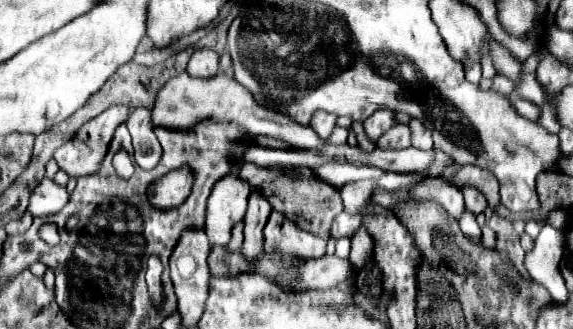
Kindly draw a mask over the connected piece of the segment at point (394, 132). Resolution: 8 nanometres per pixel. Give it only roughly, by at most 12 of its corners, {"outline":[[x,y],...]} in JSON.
{"outline":[[392,126],[376,140],[376,148],[410,148],[410,128]]}

